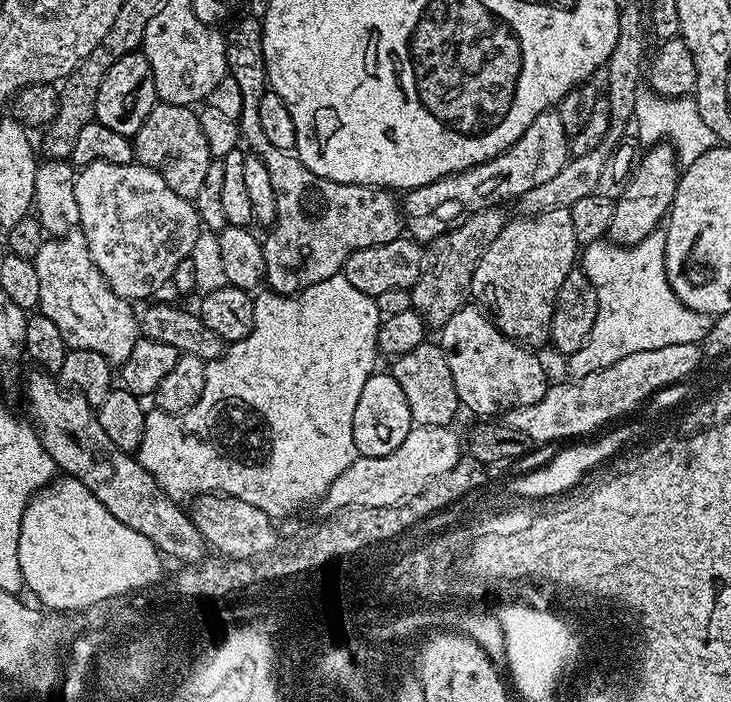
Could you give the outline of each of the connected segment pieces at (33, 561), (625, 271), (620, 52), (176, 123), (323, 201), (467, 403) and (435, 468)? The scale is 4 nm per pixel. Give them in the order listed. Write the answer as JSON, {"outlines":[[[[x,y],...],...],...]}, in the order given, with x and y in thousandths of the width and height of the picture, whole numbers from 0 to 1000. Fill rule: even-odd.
{"outlines":[[[[98,678],[73,682],[64,695],[55,697],[40,712],[27,745],[25,761],[25,806],[27,823],[34,839],[40,838],[60,863],[98,863],[104,849],[120,843],[126,832],[137,832],[138,850],[164,852],[164,815],[170,809],[178,809],[192,801],[202,801],[211,792],[222,792],[220,786],[189,755],[178,755],[175,749],[161,744],[112,687],[107,687]]],[[[907,329],[891,330],[871,348],[851,349],[839,348],[830,340],[817,342],[814,348],[803,349],[798,355],[796,383],[817,415],[818,442],[803,489],[776,509],[778,537],[792,538],[824,527],[845,516],[845,510],[856,510],[856,504],[900,499],[900,493],[918,490],[958,490],[971,476],[975,452],[955,442],[944,442],[944,436],[938,436],[927,425],[927,419],[922,419],[911,396],[911,339]]],[[[850,10],[848,24],[845,26],[845,60],[840,60],[840,71],[834,77],[829,93],[832,103],[832,144],[829,152],[833,162],[832,189],[813,208],[813,214],[806,214],[803,219],[782,222],[769,242],[763,242],[759,254],[752,254],[752,259],[741,259],[741,265],[731,265],[731,271],[720,271],[711,283],[705,286],[705,306],[735,308],[747,299],[759,296],[781,296],[785,288],[796,282],[811,278],[818,265],[818,254],[829,238],[829,225],[843,212],[843,207],[855,198],[854,175],[860,175],[867,162],[867,145],[870,132],[878,125],[878,98],[884,91],[884,74],[881,80],[881,46],[884,51],[884,23],[870,11]],[[877,114],[877,120],[876,120]]],[[[216,145],[205,162],[200,162],[200,174],[194,174],[179,201],[185,232],[197,234],[222,248],[222,254],[227,254],[227,265],[233,265],[238,276],[267,286],[271,269],[282,255],[282,242],[287,242],[293,226],[287,208],[282,208],[282,195],[276,192],[274,167],[267,152]]],[[[335,20],[330,28],[319,27],[311,36],[312,46],[305,47],[309,66],[309,88],[312,107],[326,117],[331,127],[331,162],[326,172],[328,198],[341,205],[343,221],[354,222],[358,236],[369,248],[369,265],[375,265],[375,288],[378,289],[378,315],[365,326],[367,338],[360,338],[361,349],[361,397],[365,409],[389,422],[404,422],[406,416],[419,413],[430,403],[442,402],[446,396],[468,387],[473,368],[484,356],[495,356],[506,350],[523,350],[528,345],[539,345],[550,336],[550,291],[540,285],[538,275],[528,268],[512,268],[508,262],[472,262],[469,256],[440,254],[417,236],[409,222],[399,217],[380,214],[380,208],[369,208],[364,191],[358,191],[358,178],[353,164],[353,140],[364,130],[367,101],[361,93],[358,54],[361,36],[352,24]]],[[[636,436],[629,439],[610,459],[599,473],[599,489],[603,499],[610,504],[610,517],[616,521],[616,533],[621,533],[621,556],[627,556],[627,567],[636,583],[653,587],[657,595],[684,595],[703,585],[705,581],[731,578],[747,561],[752,551],[752,540],[744,531],[744,519],[737,513],[729,497],[718,496],[717,491],[706,489],[681,464],[668,449],[661,437]]],[[[565,607],[555,618],[555,624],[550,624],[550,635],[544,635],[544,641],[534,641],[534,647],[521,650],[488,648],[487,654],[479,658],[479,664],[449,694],[446,704],[438,708],[435,714],[438,735],[447,738],[454,731],[473,722],[538,724],[540,718],[549,718],[551,712],[566,709],[566,704],[583,698],[588,687],[594,687],[596,681],[605,681],[605,675],[610,675],[616,664],[628,658],[632,648],[632,621],[628,621],[621,611],[622,608],[618,607],[610,610]]]]}

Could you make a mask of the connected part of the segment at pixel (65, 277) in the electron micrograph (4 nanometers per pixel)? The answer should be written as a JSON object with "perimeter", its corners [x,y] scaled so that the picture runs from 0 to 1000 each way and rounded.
{"perimeter":[[[108,323],[97,325],[88,336],[62,340],[47,375],[52,385],[53,443],[68,453],[74,464],[79,464],[79,472],[94,497],[129,499],[155,521],[170,519],[172,510],[178,510],[178,499],[183,499],[187,484],[193,483],[189,450],[185,443],[181,446],[182,434],[176,429],[150,413],[134,379],[129,379],[129,368],[123,368],[123,353],[118,350],[118,339]]]}

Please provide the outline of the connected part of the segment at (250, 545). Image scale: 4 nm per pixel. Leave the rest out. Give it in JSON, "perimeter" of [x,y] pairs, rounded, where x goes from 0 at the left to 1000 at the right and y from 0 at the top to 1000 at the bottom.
{"perimeter":[[[275,704],[261,714],[260,734],[265,749],[271,749],[280,776],[300,791],[316,786],[323,796],[349,799],[365,793],[380,774],[378,752],[372,748],[376,746],[373,736],[353,726],[353,721],[342,721],[342,715],[331,715],[331,709],[324,707]]]}

